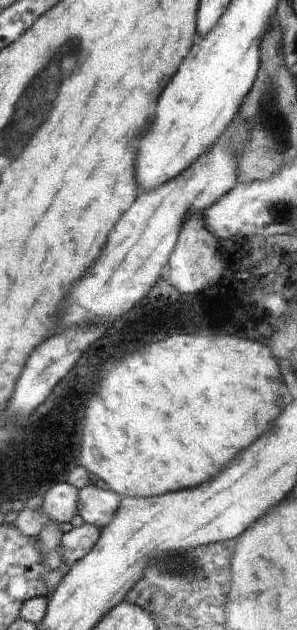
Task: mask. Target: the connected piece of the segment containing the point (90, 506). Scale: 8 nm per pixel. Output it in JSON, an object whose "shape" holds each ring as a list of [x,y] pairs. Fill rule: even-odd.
{"shape":[[[94,484],[86,485],[78,491],[77,514],[86,524],[100,529],[108,526],[122,497],[110,489],[98,489]]]}

